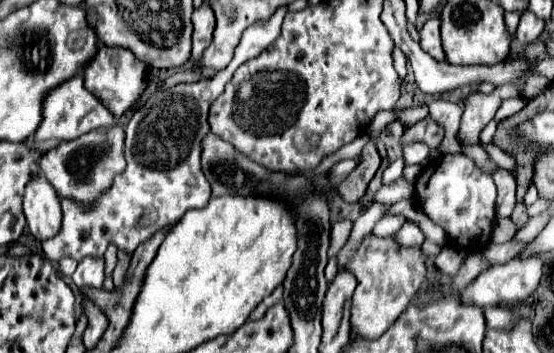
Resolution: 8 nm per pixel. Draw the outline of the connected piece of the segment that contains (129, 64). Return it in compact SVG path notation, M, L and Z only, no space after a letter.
M101 45L93 63L89 63L83 71L85 75L85 87L99 97L105 107L109 107L109 111L119 119L139 97L141 93L147 89L147 67L145 63L141 63L129 49L121 49L121 47L107 47Z

